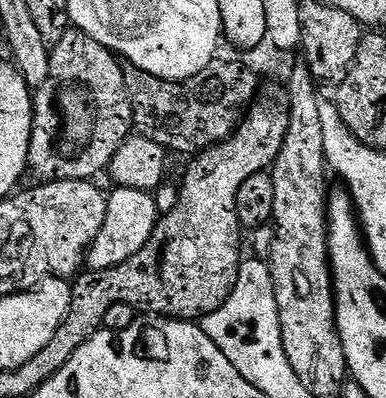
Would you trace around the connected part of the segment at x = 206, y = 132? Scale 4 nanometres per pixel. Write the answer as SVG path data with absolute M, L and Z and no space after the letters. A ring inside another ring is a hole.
M213 59L195 79L159 79L137 67L125 66L124 80L132 102L135 134L183 157L195 157L227 139L257 98L256 90L262 79L252 67L244 63L223 63L222 59Z

